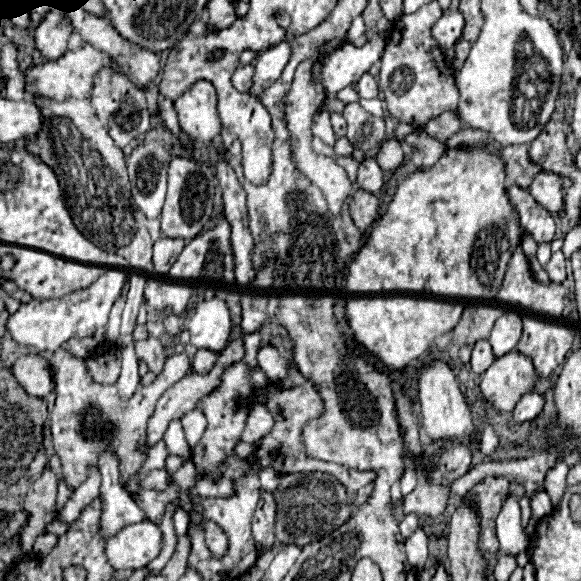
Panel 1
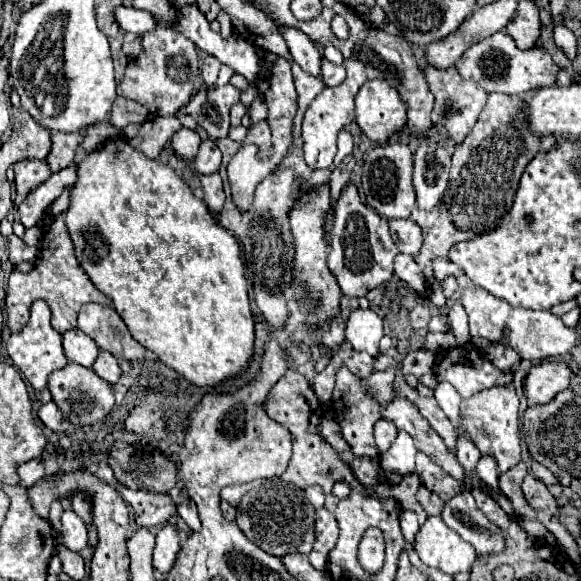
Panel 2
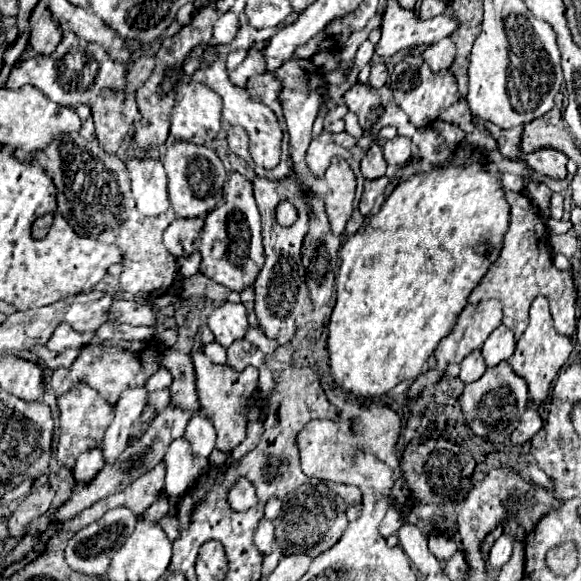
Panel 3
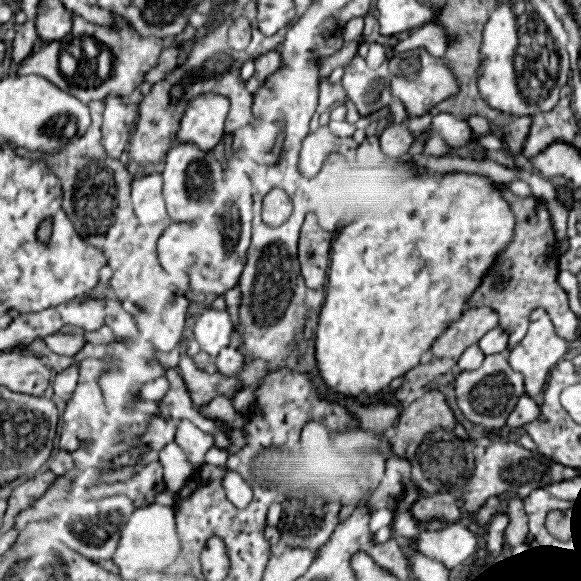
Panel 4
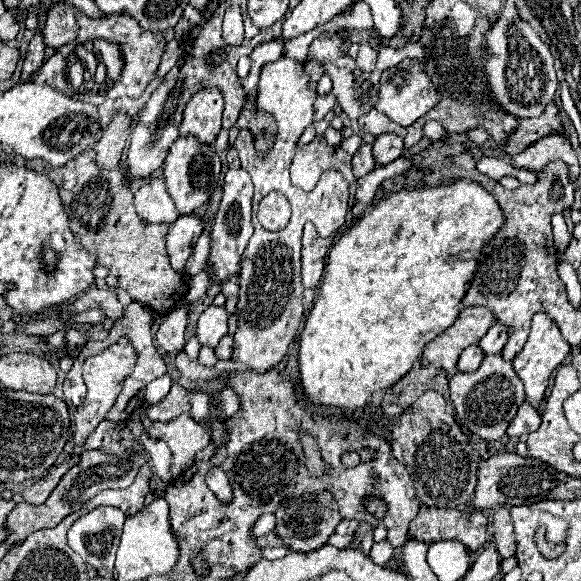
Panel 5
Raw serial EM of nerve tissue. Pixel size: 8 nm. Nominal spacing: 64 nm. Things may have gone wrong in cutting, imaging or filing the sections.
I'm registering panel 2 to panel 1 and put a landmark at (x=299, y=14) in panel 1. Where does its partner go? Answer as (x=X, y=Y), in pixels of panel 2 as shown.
(x=281, y=7)

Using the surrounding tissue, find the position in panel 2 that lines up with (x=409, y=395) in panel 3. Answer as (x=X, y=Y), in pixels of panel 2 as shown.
(x=174, y=391)

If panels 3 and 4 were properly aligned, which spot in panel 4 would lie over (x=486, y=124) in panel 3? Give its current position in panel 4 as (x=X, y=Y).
(x=495, y=119)

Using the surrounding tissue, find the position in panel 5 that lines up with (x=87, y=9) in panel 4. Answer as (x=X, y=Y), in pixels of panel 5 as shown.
(x=95, y=14)

